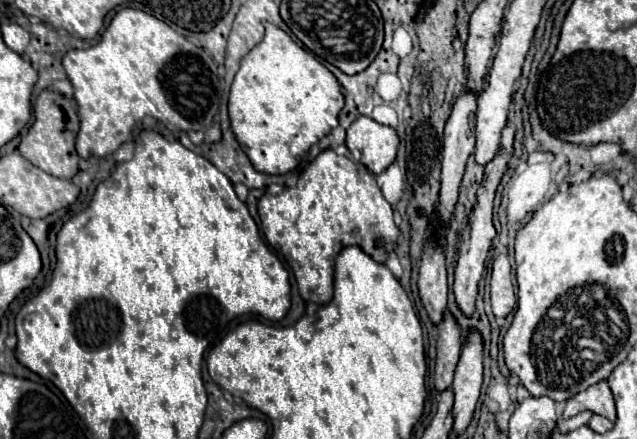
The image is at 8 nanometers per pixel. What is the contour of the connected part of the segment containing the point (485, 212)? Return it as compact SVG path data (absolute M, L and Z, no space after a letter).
M506 126L504 136L502 136L502 150L486 166L484 184L478 190L478 204L476 204L476 208L470 214L470 224L464 230L462 242L460 242L460 258L458 258L458 266L456 266L456 272L454 272L454 296L456 296L458 308L468 318L474 314L474 308L476 308L474 304L476 304L476 296L478 296L478 284L480 284L482 272L484 272L484 260L486 260L486 254L490 250L492 238L496 236L496 228L492 224L492 206L494 206L492 202L494 202L496 186L498 186L498 182L500 182L500 178L502 178L502 174L506 170L506 162L508 162L508 158L512 154L512 142L514 142L514 126Z

